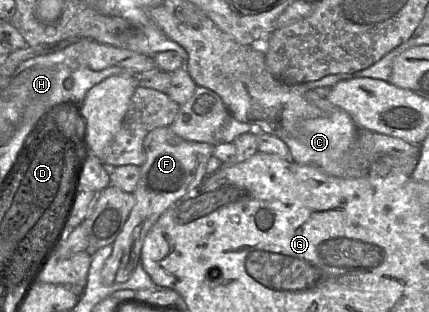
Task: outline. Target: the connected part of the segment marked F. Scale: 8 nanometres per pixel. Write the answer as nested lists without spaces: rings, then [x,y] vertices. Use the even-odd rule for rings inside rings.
[[[169,126],[151,130],[143,141],[145,162],[141,166],[140,178],[133,195],[134,206],[124,224],[124,227],[112,244],[112,253],[106,260],[102,271],[101,281],[105,286],[126,282],[140,262],[141,249],[144,239],[159,217],[175,202],[195,189],[207,176],[206,167],[214,152],[214,145],[202,142],[187,141],[176,135]]]

